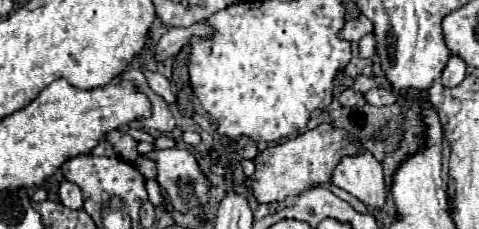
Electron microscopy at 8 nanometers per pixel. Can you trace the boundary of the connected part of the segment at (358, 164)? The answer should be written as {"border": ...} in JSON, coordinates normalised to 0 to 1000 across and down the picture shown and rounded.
{"border":[[[749,655],[745,681],[716,681],[695,742],[691,795],[733,856],[749,865],[770,908],[800,900],[808,865],[800,734],[770,655]]]}

